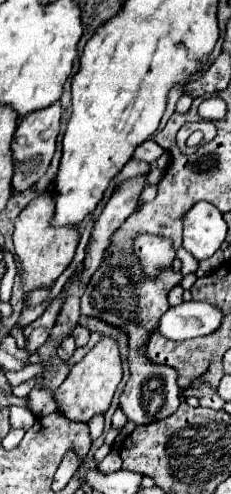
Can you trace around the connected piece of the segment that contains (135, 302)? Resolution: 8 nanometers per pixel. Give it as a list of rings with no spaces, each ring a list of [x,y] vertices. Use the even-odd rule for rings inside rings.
[[[114,252],[108,254],[100,268],[90,278],[82,294],[82,316],[98,318],[106,324],[112,324],[128,334],[128,366],[130,380],[124,386],[120,396],[120,408],[130,422],[146,424],[162,420],[174,414],[180,406],[180,388],[176,384],[178,372],[170,366],[158,366],[146,356],[146,342],[150,334],[158,328],[162,314],[168,310],[168,292],[182,282],[182,274],[166,268],[160,270],[154,278],[146,278],[140,266],[140,260],[134,252]]]

